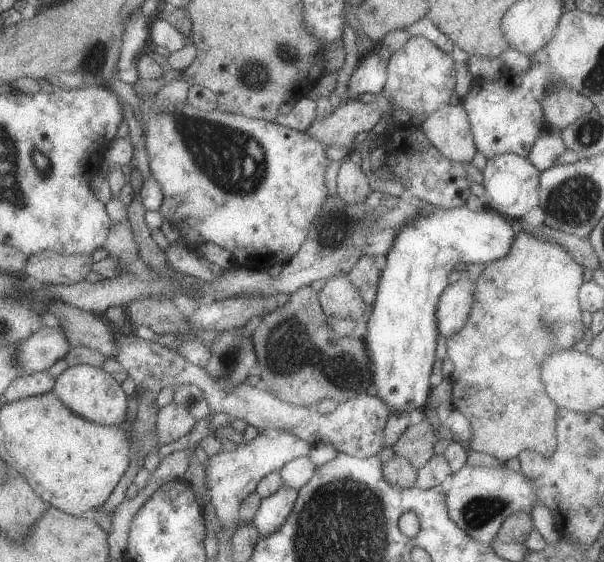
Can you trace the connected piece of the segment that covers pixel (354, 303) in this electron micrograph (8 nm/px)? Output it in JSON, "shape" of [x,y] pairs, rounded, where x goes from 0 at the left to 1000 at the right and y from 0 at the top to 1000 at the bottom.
{"shape":[[[575,489],[556,491],[540,500],[530,520],[530,536],[541,559],[553,559],[565,566],[594,566],[598,546],[603,546],[591,511],[576,496]]]}

